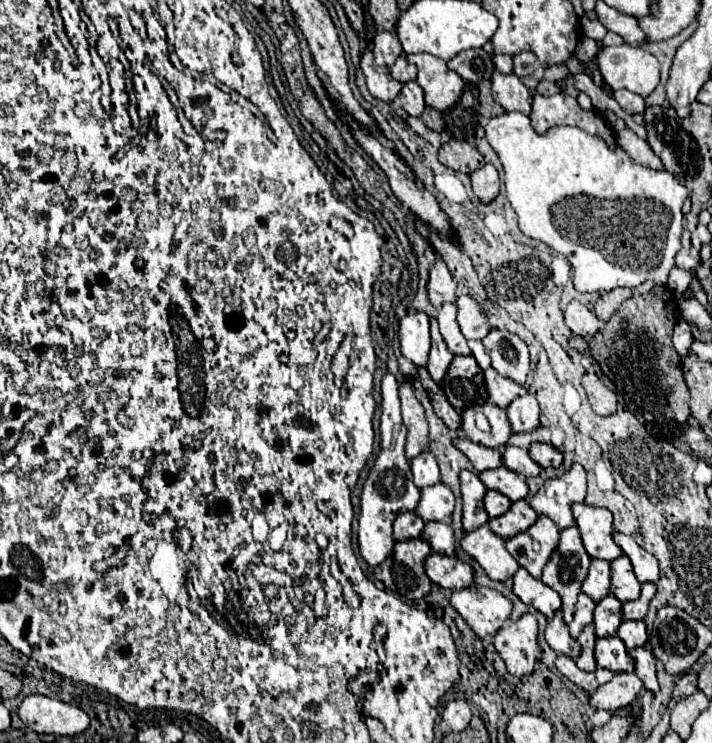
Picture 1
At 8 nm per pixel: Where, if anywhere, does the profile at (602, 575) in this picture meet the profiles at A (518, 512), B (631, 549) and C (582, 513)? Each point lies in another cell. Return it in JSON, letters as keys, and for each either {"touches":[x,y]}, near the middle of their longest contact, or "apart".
{"A":"apart","B":"apart","C":{"touches":[600,559]}}

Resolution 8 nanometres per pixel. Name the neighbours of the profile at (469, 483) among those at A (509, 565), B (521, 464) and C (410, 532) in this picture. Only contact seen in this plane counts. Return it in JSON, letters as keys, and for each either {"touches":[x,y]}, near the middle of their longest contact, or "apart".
{"A":{"touches":[477,528]},"B":"apart","C":"apart"}

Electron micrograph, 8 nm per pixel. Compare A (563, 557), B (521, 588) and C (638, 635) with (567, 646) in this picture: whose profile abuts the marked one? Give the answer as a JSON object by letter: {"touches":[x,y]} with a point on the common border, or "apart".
{"A":{"touches":[563,617]},"B":{"touches":[554,614]},"C":"apart"}

